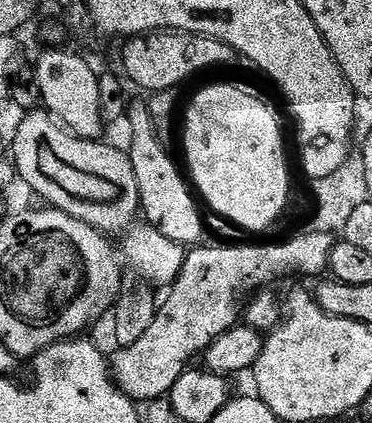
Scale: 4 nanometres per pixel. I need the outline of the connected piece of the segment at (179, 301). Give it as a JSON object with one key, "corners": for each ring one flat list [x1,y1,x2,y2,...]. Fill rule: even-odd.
{"corners":[[310,230,309,235,301,235,298,239,289,239,286,243,269,243,266,247,205,247,206,245,198,245,188,252,185,256,185,264,179,273,179,277,168,288,167,294,169,296,165,299,165,304,161,308,156,308,151,326,147,329,147,333,135,342,130,347,120,348,116,353,117,356,112,356,111,359,111,374,113,382,116,383,117,388,125,394,128,399,136,401,138,404,144,405,148,399,161,399,164,400,168,396,169,391,175,385,175,381,179,381,179,377,190,366,189,363,193,358,200,356,211,345,211,341,215,341,215,337,219,337,227,329,231,329,239,319,239,308,242,306,243,300,250,293,256,292,258,289,268,288,269,283,273,283,276,279,285,279,288,275,317,275,320,271,324,272,329,265,329,258,335,242,334,236,328,231,314,231]]}

